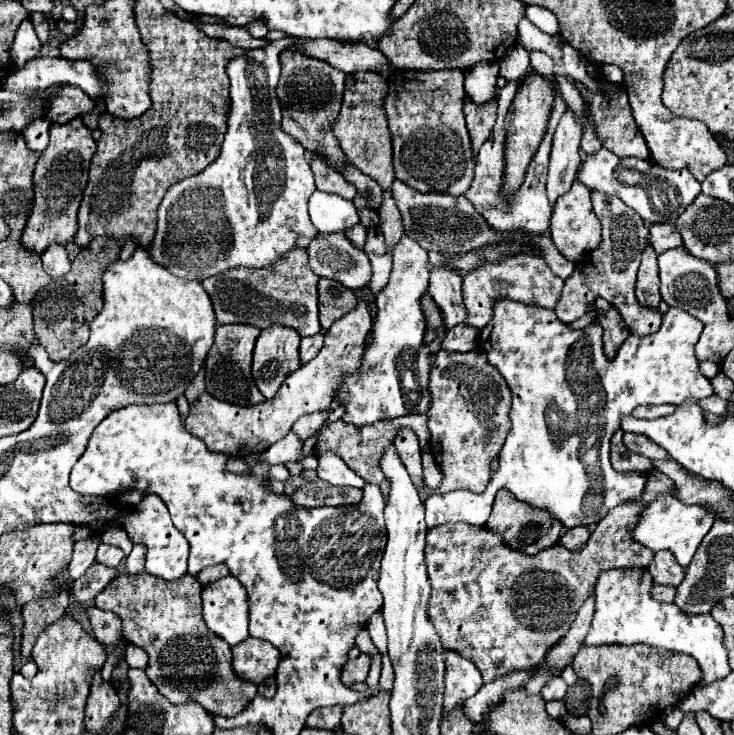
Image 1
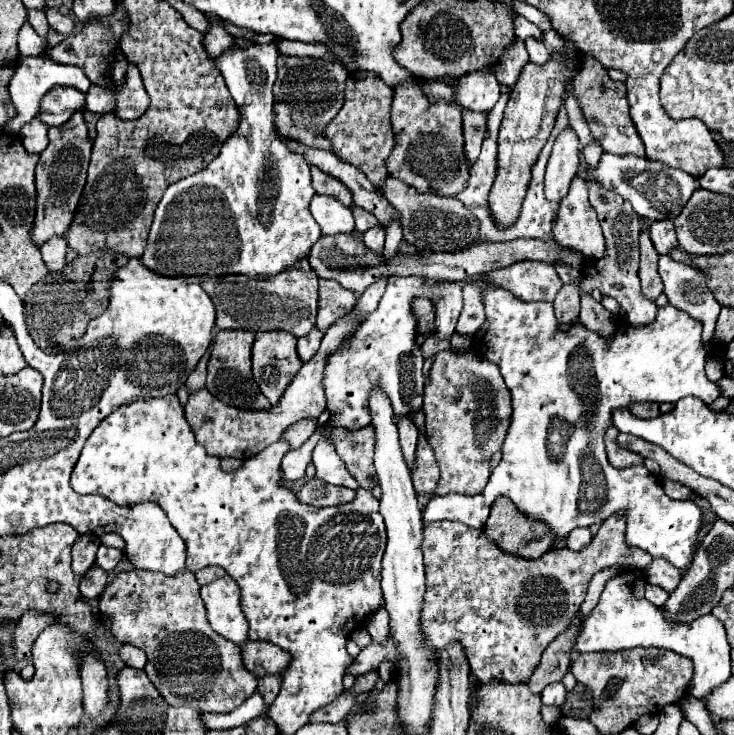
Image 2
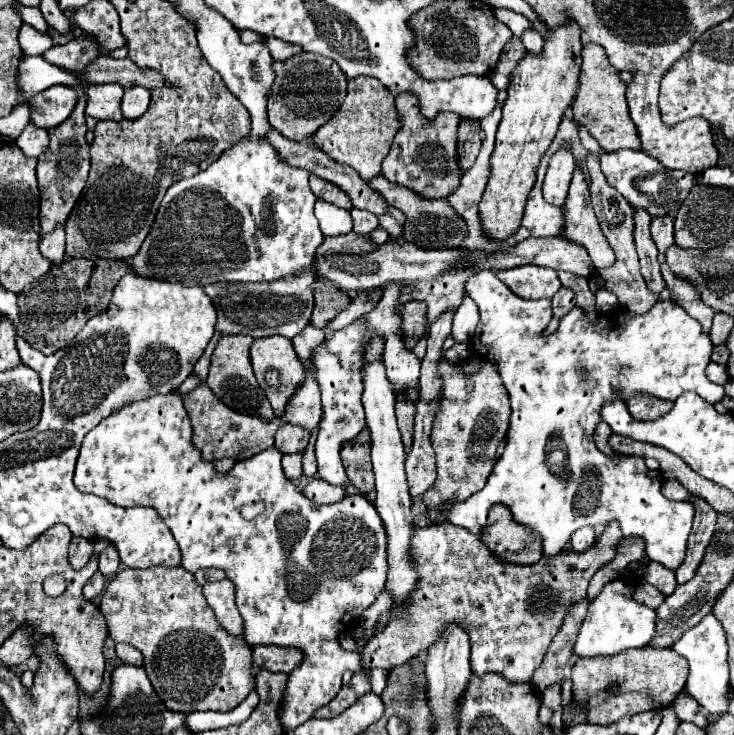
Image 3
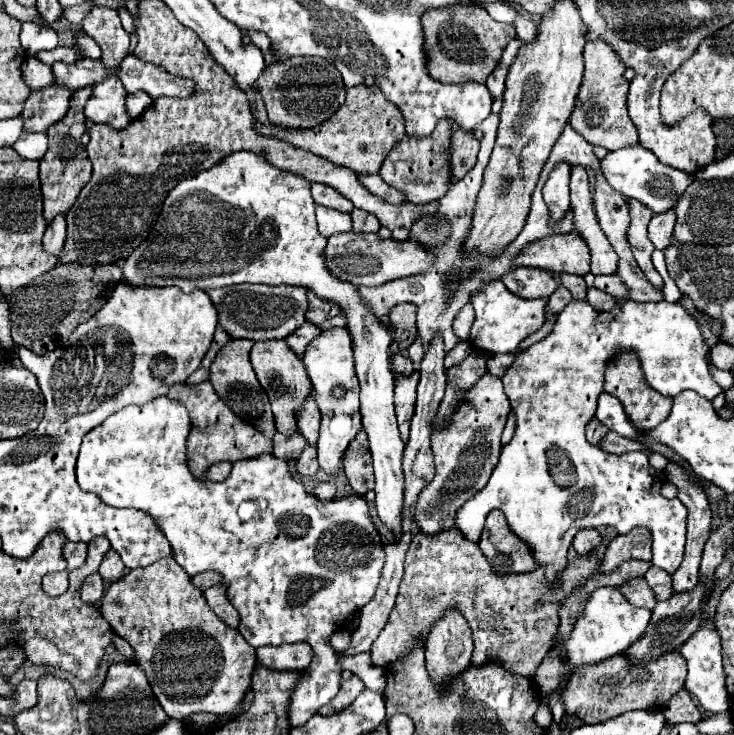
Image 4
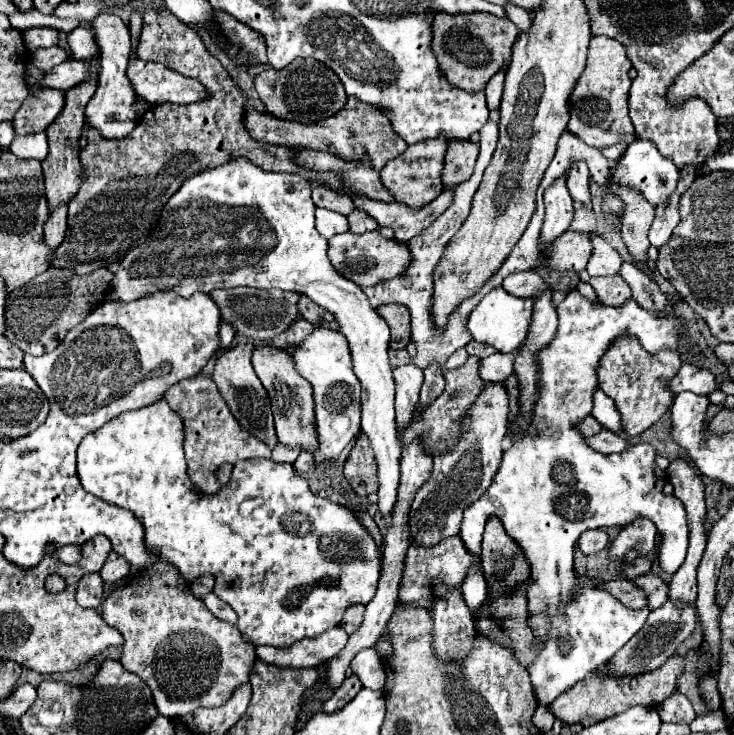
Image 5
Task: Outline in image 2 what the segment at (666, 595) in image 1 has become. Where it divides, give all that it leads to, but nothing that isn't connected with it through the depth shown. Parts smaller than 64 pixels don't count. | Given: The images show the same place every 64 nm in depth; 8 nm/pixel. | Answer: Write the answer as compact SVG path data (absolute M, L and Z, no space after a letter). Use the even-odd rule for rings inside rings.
M652 584L646 586L646 598L656 606L664 606L668 596L670 596L670 592L664 592L664 588L660 588L660 586L652 586Z

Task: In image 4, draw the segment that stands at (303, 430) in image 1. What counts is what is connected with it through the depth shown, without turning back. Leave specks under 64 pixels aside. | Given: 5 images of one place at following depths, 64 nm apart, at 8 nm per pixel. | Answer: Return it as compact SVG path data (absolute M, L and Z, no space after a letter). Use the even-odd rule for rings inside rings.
M276 432L272 440L274 440L274 456L282 458L282 460L298 458L302 454L304 446L308 444L300 432L294 432L292 436L284 436L282 432Z

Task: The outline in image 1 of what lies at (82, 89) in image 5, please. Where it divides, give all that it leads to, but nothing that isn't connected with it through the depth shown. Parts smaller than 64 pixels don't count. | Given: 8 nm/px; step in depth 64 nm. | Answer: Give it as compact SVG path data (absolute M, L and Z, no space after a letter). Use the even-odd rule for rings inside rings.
M74 118L68 124L50 126L50 144L42 152L34 170L34 208L20 240L24 248L44 254L44 248L50 244L68 244L74 240L78 208L88 184L88 168L94 152L96 140L92 138L92 130L86 128L80 118Z

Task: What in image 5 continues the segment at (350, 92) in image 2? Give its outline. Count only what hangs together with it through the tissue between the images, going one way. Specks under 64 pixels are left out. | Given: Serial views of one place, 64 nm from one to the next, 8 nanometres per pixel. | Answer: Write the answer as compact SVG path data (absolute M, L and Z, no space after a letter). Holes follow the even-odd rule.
M348 96L348 102L340 112L336 112L334 116L322 122L314 122L314 124L284 122L270 114L248 110L246 128L252 138L260 142L268 142L268 144L282 144L290 148L330 150L342 156L342 160L364 160L364 156L368 156L368 160L372 160L372 168L376 168L378 172L392 156L402 154L406 148L406 142L396 132L392 132L392 120L388 120L388 116L380 112L380 108L372 108L370 104L360 104L356 96Z

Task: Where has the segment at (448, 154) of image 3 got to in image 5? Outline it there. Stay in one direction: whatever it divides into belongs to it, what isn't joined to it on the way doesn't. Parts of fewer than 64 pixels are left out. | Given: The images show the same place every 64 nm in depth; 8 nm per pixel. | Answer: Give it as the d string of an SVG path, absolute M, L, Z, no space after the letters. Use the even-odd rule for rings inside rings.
M438 136L436 140L410 144L400 156L388 160L388 164L380 172L380 178L382 178L382 184L392 192L396 202L408 204L410 208L422 208L424 204L440 196L440 192L444 190L442 170L444 170L446 148L448 148L448 142L444 140L444 136Z

